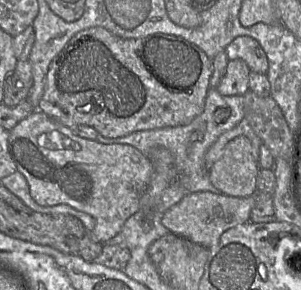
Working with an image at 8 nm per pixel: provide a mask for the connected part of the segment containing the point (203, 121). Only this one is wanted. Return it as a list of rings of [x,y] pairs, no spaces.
[[[210,86],[203,111],[188,124],[141,130],[116,138],[106,138],[99,134],[96,141],[104,144],[129,144],[144,154],[154,147],[167,148],[175,158],[179,183],[188,193],[216,192],[216,188],[210,182],[209,170],[205,167],[205,154],[221,134],[235,127],[244,117],[243,95],[224,96],[217,88]]]

